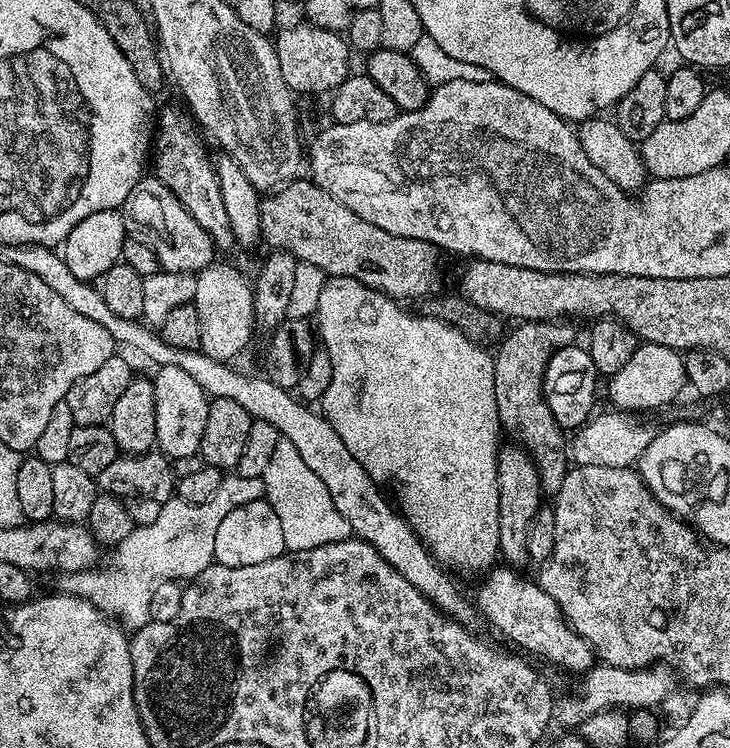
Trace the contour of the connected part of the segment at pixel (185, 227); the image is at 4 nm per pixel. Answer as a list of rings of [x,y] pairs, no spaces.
[[[141,178],[137,182],[132,193],[128,195],[126,216],[131,223],[133,220],[138,227],[148,231],[146,239],[158,254],[158,262],[165,272],[199,274],[217,259],[218,249],[210,234],[202,230],[202,226],[194,220],[190,210],[186,210],[186,206],[182,206],[182,202],[174,198],[172,191],[161,180]]]

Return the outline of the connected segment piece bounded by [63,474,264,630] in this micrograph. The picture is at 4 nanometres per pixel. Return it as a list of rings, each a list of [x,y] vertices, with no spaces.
[[[239,474],[225,475],[222,486],[211,498],[201,504],[191,504],[182,502],[178,498],[173,498],[162,506],[162,514],[154,518],[154,522],[133,527],[130,538],[123,539],[120,544],[115,545],[116,568],[100,568],[93,566],[87,571],[70,572],[63,577],[65,593],[82,598],[90,602],[99,612],[103,612],[109,618],[115,618],[125,629],[135,630],[146,626],[151,620],[150,600],[153,585],[159,581],[187,582],[193,576],[202,574],[215,561],[214,538],[217,537],[218,526],[227,519],[227,515],[232,510],[237,510],[240,506],[245,506],[248,502],[264,499],[264,493],[260,490],[260,485],[256,484],[259,478],[246,478]]]

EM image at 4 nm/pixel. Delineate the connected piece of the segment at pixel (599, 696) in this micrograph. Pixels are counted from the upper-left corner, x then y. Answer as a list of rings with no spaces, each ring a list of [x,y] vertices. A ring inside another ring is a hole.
[[[603,662],[597,663],[589,672],[583,673],[580,684],[580,690],[574,696],[564,696],[555,701],[554,704],[554,720],[558,725],[565,724],[565,729],[572,730],[579,726],[582,722],[586,722],[586,718],[590,718],[590,714],[598,714],[605,708],[628,710],[652,710],[655,704],[660,704],[678,685],[678,676],[673,669],[669,668],[663,662],[649,664],[646,668],[615,668]]]

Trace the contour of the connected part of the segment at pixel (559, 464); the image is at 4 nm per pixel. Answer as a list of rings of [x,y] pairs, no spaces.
[[[529,320],[515,325],[516,328],[507,333],[500,340],[494,352],[494,398],[498,402],[498,418],[501,429],[508,432],[513,441],[525,448],[536,463],[536,469],[540,475],[541,493],[554,498],[562,486],[570,467],[570,456],[566,451],[566,432],[560,427],[554,414],[550,414],[550,406],[544,397],[544,375],[550,358],[558,350],[577,343],[576,328],[572,322],[561,322],[559,320]]]

